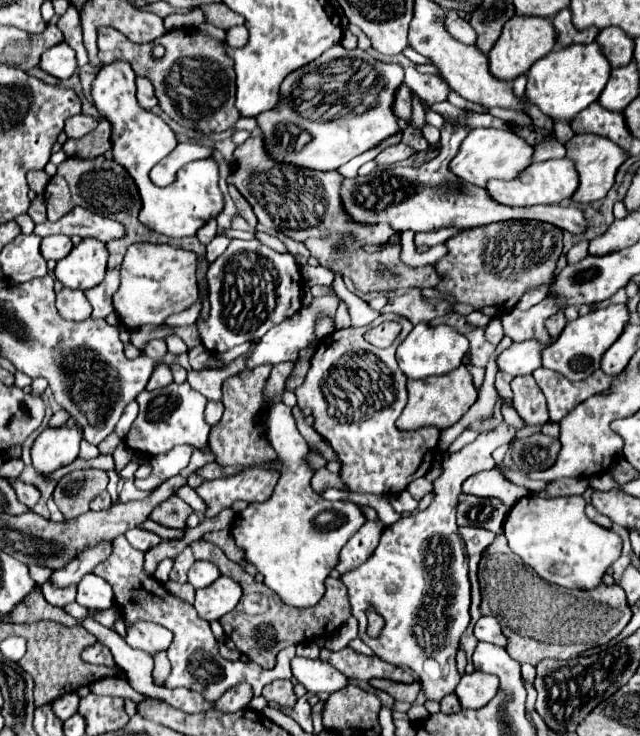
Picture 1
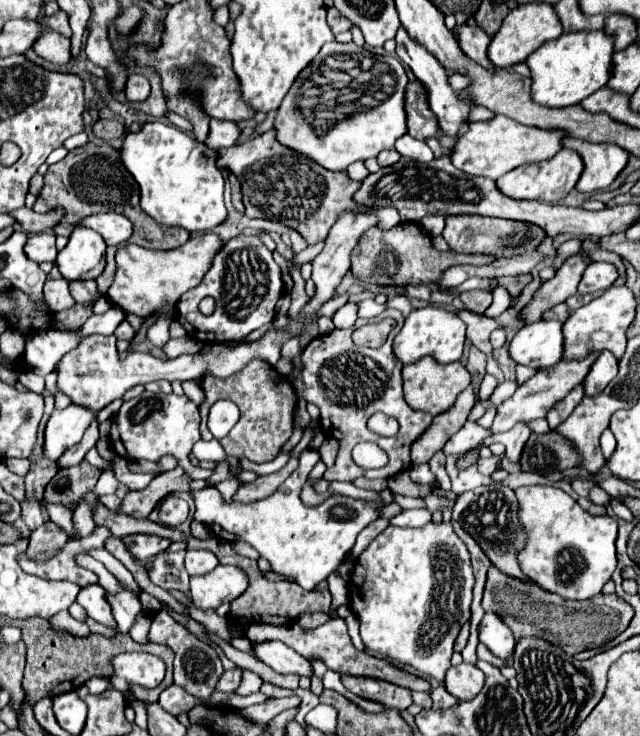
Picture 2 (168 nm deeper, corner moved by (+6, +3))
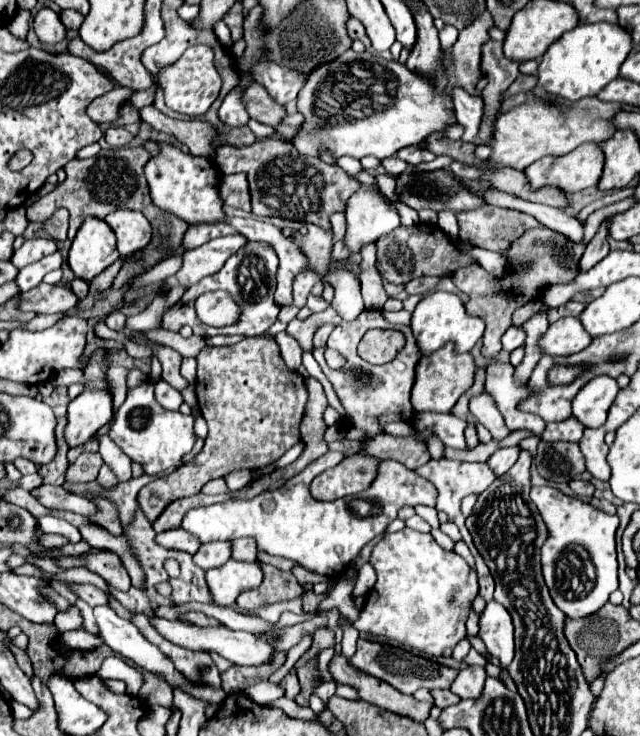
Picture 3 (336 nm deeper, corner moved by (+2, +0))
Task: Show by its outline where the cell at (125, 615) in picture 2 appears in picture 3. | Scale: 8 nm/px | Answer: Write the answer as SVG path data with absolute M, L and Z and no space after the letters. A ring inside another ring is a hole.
M79 584L79 586L75 586L75 592L79 594L81 600L85 600L85 602L91 604L91 606L109 604L109 596L107 596L107 592L99 590L99 588L91 586L91 584Z

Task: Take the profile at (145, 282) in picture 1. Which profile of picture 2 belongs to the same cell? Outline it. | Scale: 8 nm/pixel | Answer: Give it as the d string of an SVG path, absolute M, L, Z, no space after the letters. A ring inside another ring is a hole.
M203 233L171 251L151 251L139 245L125 245L117 251L117 273L107 295L125 313L149 317L163 301L177 303L183 293L197 287L207 269L211 269L211 259L221 247L223 241L217 233Z

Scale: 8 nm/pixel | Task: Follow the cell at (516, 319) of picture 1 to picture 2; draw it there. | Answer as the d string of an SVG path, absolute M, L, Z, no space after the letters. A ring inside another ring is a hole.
M573 255L571 259L567 259L563 263L563 267L557 271L557 275L553 279L545 281L537 289L531 305L523 309L523 321L525 323L539 321L545 309L549 309L557 303L563 303L567 297L575 295L585 269L587 269L587 263L583 261L581 255Z

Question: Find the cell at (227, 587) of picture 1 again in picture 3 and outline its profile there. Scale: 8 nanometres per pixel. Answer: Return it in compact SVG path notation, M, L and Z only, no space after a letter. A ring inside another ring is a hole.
M229 560L227 564L205 572L205 582L213 602L223 606L235 604L241 592L259 588L261 580L263 580L263 572L257 562Z

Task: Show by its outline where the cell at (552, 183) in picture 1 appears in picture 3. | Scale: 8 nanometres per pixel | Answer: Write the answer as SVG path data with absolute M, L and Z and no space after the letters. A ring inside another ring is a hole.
M581 144L579 148L575 148L573 152L569 152L565 156L559 156L559 158L549 156L549 158L537 160L531 166L527 166L523 172L525 172L527 184L533 192L539 188L551 186L551 188L563 190L565 194L575 194L579 190L585 190L585 188L591 188L597 184L599 174L603 172L603 154L599 152L597 144Z

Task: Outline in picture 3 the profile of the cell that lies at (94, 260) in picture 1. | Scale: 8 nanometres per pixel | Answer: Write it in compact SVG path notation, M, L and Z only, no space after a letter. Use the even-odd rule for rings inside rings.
M87 218L71 244L67 260L75 276L89 282L117 258L119 252L115 248L115 234L111 228L103 220Z

